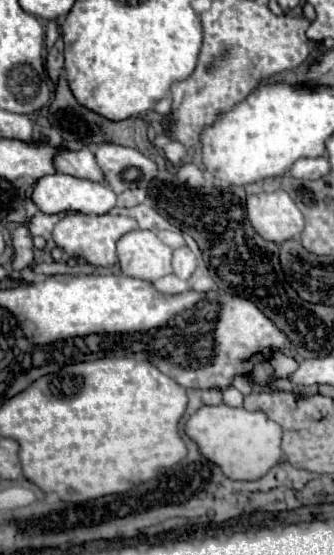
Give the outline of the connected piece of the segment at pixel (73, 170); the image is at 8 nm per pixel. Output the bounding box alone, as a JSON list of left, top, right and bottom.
[55,147,109,185]

